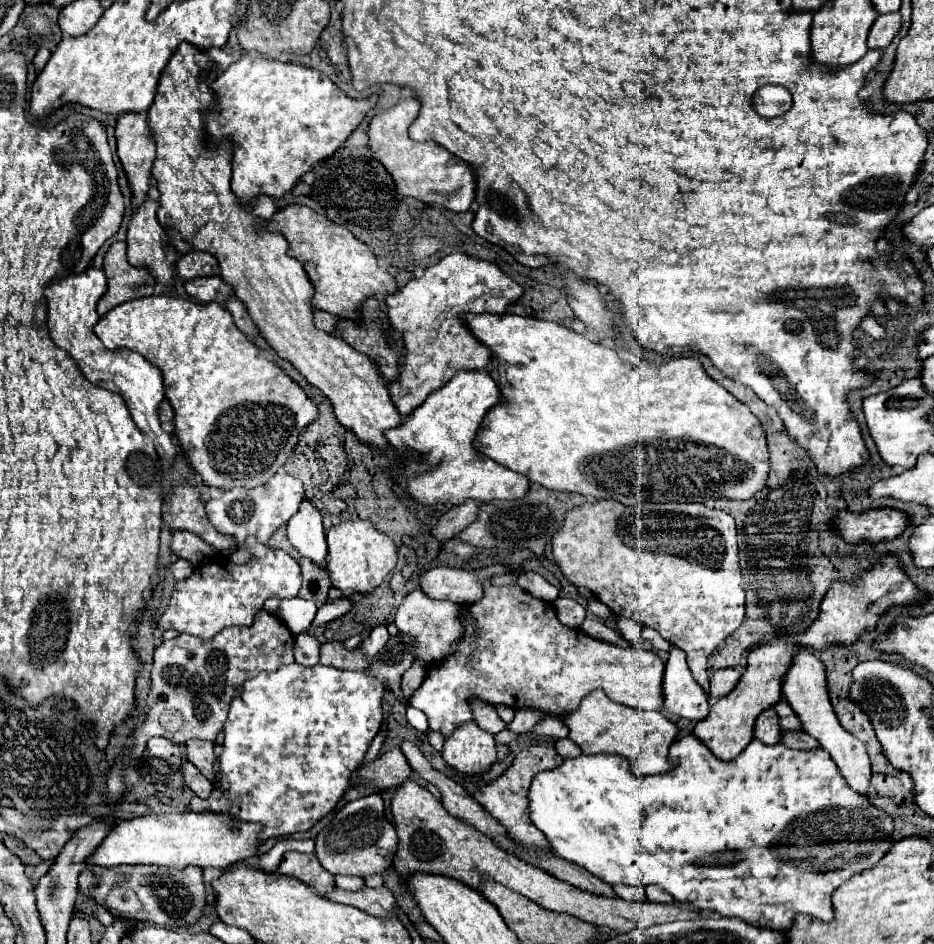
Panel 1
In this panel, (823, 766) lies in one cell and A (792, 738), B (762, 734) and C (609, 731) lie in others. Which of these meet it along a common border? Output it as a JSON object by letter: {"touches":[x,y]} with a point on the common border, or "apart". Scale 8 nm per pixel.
{"A":{"touches":[798,748]},"B":{"touches":[765,744]},"C":{"touches":[629,765]}}

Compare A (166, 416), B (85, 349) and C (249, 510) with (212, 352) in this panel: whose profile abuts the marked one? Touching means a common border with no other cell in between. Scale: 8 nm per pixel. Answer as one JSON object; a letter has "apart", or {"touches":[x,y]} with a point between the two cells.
{"A":{"touches":[171,408]},"B":{"touches":[133,352]},"C":{"touches":[253,487]}}

